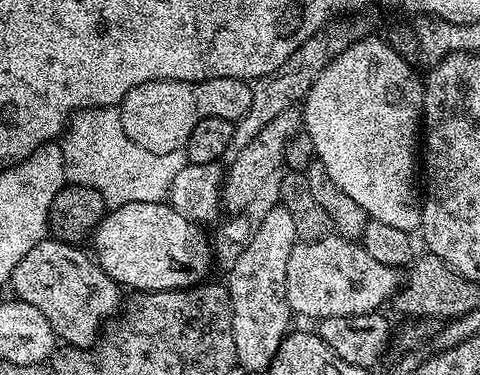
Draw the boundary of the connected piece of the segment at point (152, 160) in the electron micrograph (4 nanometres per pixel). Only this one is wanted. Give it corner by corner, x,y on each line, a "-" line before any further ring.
95,106
89,110
77,110
68,119
68,125
60,142
64,157
64,176
73,186
94,188
98,196
102,196
105,207
115,208
131,202
162,202
167,199
168,190
174,184
174,176
182,172
186,164
183,150
155,154
146,152
146,148
138,148
130,136
122,128
120,111
114,106

